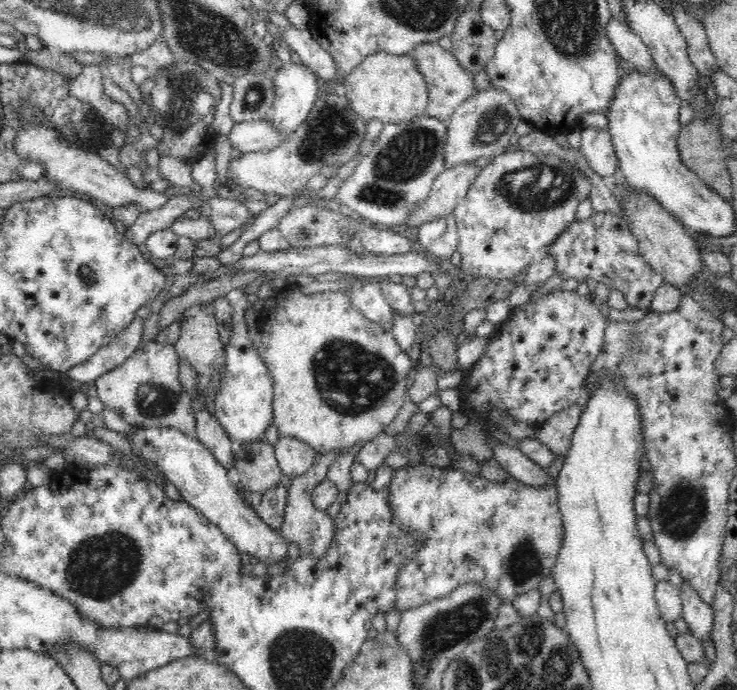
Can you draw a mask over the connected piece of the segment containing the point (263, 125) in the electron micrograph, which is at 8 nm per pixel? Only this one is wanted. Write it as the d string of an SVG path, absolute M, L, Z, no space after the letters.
M269 119L234 124L228 142L242 153L262 152L276 148L290 136L274 131Z

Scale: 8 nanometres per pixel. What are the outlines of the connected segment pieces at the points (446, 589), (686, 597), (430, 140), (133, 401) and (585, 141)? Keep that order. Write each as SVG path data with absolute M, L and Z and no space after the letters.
M432 467L430 468L430 478L423 478L408 474L403 469L396 469L392 473L390 485L388 486L388 503L394 507L394 519L401 526L403 532L409 532L413 538L417 538L417 546L407 561L407 564L401 569L400 575L396 579L396 603L394 609L404 613L450 595L454 590L464 586L464 584L474 583L475 586L490 588L497 592L501 600L509 600L520 594L539 588L540 580L552 575L555 568L557 557L559 556L564 541L564 524L559 507L559 496L555 486L546 486L538 488L537 486L526 486L521 480L516 480L510 476L508 482L492 482L482 475L470 474L462 469L452 467Z
M683 581L681 586L681 602L683 605L682 618L688 624L689 632L701 641L707 636L712 636L715 619L713 609L686 581Z
M425 115L400 124L384 123L380 136L371 150L357 163L353 173L340 184L337 199L362 218L372 220L379 227L402 226L408 220L408 212L418 203L424 203L432 191L436 176L446 170L447 122Z
M152 339L142 342L134 354L124 364L112 368L110 371L98 376L95 380L97 395L114 412L120 414L122 418L136 427L154 428L154 427L176 427L180 432L189 437L196 433L196 415L192 409L192 395L184 390L179 379L180 358L174 345L157 342Z
M581 126L581 147L579 150L587 158L592 170L607 180L619 175L619 164L612 139L608 131Z

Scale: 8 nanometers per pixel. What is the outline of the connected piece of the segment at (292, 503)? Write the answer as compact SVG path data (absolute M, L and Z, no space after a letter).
M335 448L326 453L319 453L314 466L302 475L292 476L292 482L287 492L284 515L284 539L287 543L294 543L300 547L301 553L308 555L310 559L323 558L333 544L336 533L334 517L328 515L325 510L320 510L312 501L312 490L318 483L327 478L329 464L346 452L337 452Z

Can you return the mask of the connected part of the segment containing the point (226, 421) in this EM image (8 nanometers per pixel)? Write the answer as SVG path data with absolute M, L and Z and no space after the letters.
M230 290L226 294L226 298L233 308L233 334L225 345L224 368L226 368L226 372L224 372L224 378L220 380L218 390L216 390L213 414L229 434L231 440L248 444L248 442L256 442L256 440L265 440L266 430L274 422L274 411L272 411L274 381L262 356L260 356L260 352L248 339L244 312L250 308L250 304L246 297L246 290Z

